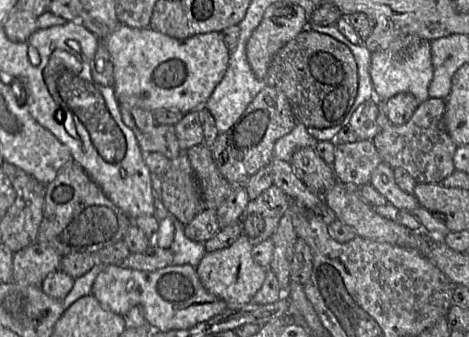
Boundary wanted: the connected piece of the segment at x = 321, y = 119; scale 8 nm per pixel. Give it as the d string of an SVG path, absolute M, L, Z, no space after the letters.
M306 28L276 53L264 80L285 94L298 124L317 129L346 126L357 96L358 66L345 44Z

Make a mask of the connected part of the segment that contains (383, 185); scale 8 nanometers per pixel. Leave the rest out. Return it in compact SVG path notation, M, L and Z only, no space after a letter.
M384 161L372 172L369 184L382 194L388 203L400 210L412 213L419 206L413 194L407 194L399 188L395 181L394 169Z

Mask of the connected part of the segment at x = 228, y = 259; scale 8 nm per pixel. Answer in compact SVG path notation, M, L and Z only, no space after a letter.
M240 235L231 246L206 252L196 267L196 272L204 288L225 301L227 309L236 309L251 303L266 278L266 268L255 262L252 248L248 239Z

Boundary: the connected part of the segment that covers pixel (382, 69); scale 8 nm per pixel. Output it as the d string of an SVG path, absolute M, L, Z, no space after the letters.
M406 36L389 47L371 54L370 76L375 100L385 102L400 93L411 93L421 104L429 97L428 89L434 75L430 41L417 36Z

